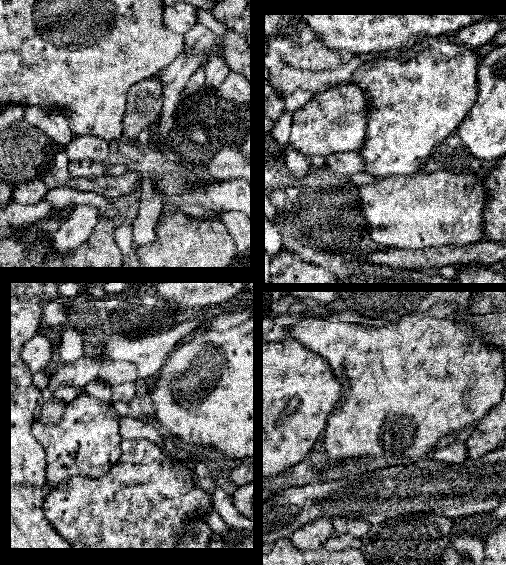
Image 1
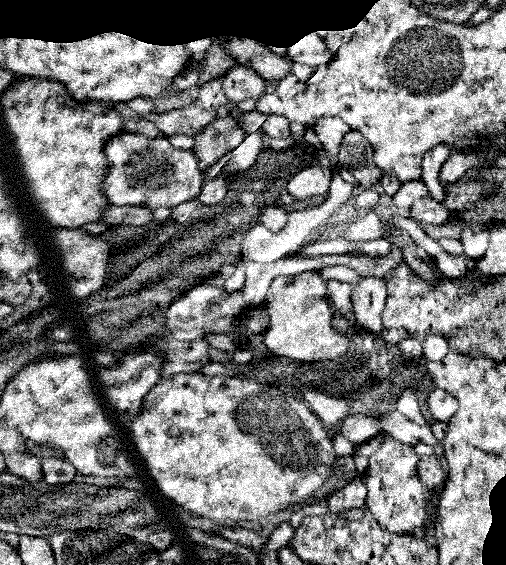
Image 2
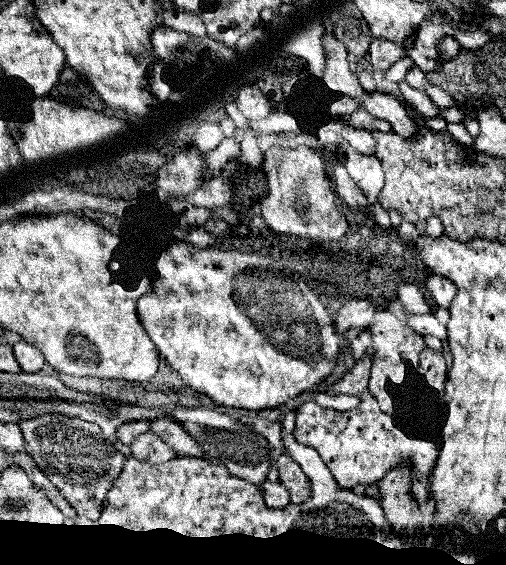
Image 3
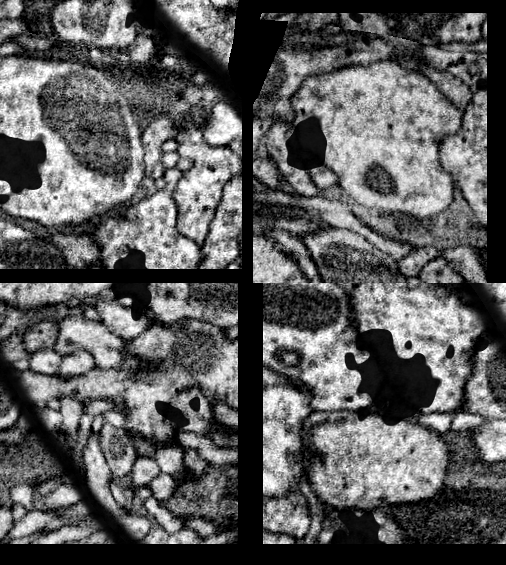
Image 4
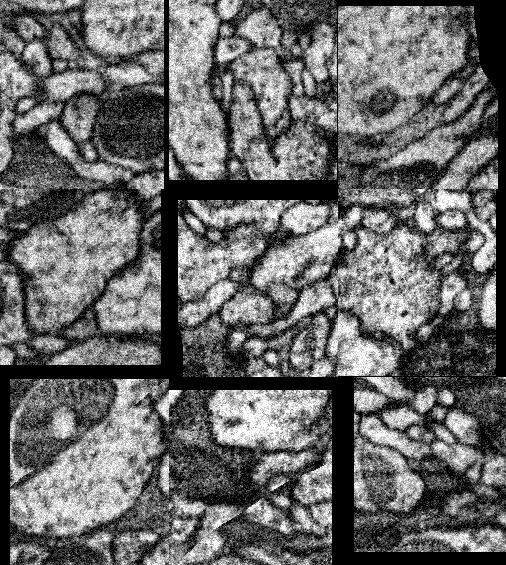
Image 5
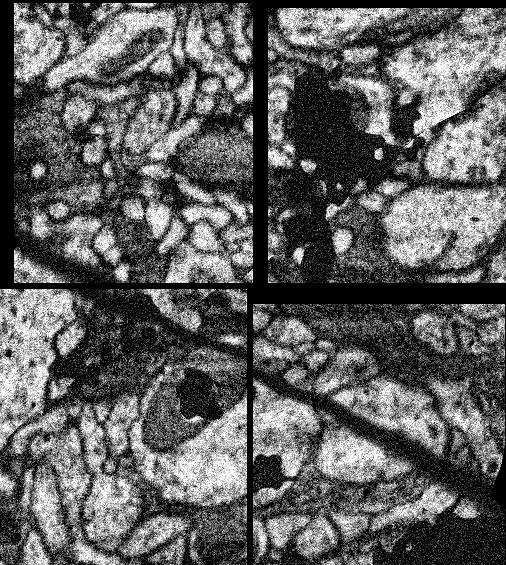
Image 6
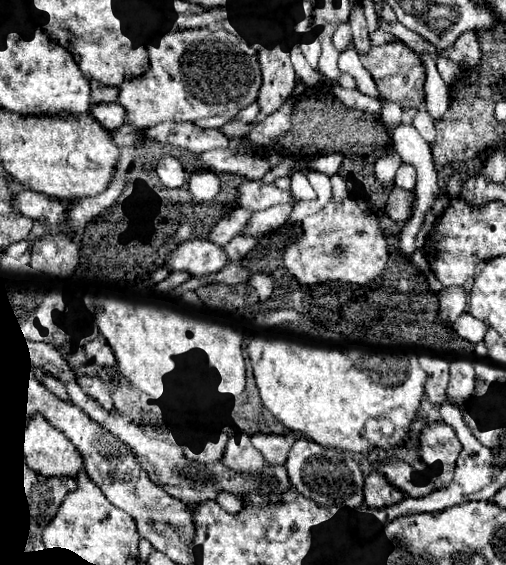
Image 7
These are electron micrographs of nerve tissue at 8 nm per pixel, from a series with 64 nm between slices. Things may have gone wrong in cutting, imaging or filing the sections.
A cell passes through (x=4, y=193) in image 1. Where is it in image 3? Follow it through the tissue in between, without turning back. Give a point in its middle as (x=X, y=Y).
(x=503, y=142)

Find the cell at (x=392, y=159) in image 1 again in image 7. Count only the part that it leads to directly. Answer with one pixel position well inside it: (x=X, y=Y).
(x=106, y=29)

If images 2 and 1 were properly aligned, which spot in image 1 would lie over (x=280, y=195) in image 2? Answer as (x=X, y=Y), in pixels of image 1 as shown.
(x=219, y=143)

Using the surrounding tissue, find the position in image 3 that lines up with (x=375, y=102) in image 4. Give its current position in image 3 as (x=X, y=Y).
(x=65, y=265)

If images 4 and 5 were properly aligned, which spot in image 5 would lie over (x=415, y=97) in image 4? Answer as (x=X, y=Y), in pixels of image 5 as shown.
(x=356, y=13)

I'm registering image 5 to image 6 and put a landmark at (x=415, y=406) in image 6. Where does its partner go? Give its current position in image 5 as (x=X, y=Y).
(x=425, y=13)

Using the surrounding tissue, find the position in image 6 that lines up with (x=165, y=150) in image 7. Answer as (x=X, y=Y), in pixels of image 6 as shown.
(x=346, y=219)

